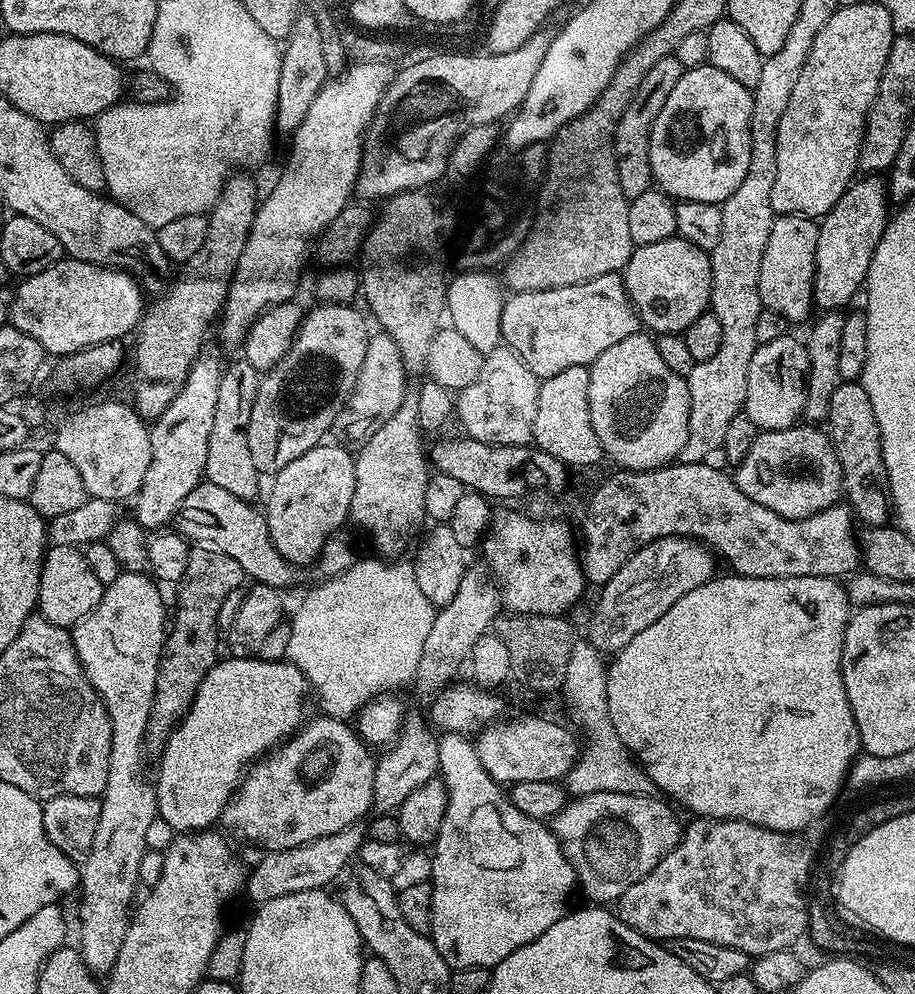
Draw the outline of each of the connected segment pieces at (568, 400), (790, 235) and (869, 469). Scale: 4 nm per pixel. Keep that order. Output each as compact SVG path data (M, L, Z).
M570 366L562 374L540 380L538 410L534 410L532 438L535 447L546 454L554 454L569 469L592 468L599 460L605 459L602 442L594 434L590 422L590 374L585 366Z
M777 215L770 226L770 238L766 238L766 250L762 250L762 266L758 269L760 303L774 310L774 314L782 314L792 326L799 320L807 321L814 312L812 291L819 229L819 223L811 216Z
M842 382L838 390L834 390L834 398L830 398L826 431L842 466L843 495L855 519L865 520L863 523L870 528L885 527L894 509L892 497L888 495L888 475L882 458L878 418L874 418L874 406L870 406L870 394L866 394L863 383Z

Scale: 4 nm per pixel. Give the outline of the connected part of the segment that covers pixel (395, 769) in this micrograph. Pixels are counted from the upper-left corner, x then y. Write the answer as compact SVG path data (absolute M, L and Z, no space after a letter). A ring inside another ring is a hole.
M409 715L400 726L400 735L385 751L389 752L376 760L372 803L377 813L395 813L400 804L406 802L406 798L410 798L414 790L418 790L418 786L437 779L440 770L440 741L429 721L425 717L424 720L420 716Z

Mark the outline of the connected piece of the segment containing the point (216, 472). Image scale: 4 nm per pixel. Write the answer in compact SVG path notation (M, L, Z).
M236 358L232 365L225 367L218 382L218 406L214 410L214 427L210 430L210 447L206 450L207 483L222 486L238 498L255 501L260 492L262 473L254 466L254 457L250 455L248 427L250 410L254 410L254 398L258 398L258 386L261 373L250 362Z

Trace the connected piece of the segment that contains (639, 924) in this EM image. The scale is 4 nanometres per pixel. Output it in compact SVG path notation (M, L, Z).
M696 818L691 822L693 824L689 828L687 825L681 831L680 840L674 846L674 850L670 850L670 854L666 854L666 858L662 858L662 862L658 862L658 866L654 866L654 870L650 870L650 874L646 874L646 878L634 882L634 886L630 886L630 890L626 890L620 895L618 901L620 920L626 922L626 926L641 932L649 940L667 942L678 938L699 938L702 942L718 942L718 946L734 946L734 950L742 950L749 958L770 954L771 952L782 952L796 946L792 944L798 943L800 935L803 937L808 930L810 901L804 897L804 887L806 889L809 887L810 877L814 871L812 852L808 849L807 842L803 840L805 837L794 832L775 832L745 820Z

